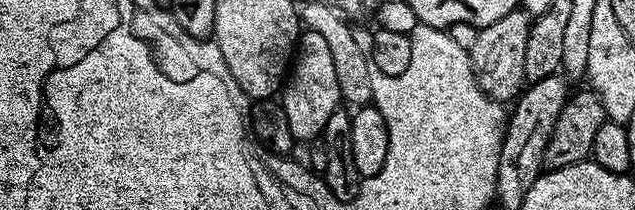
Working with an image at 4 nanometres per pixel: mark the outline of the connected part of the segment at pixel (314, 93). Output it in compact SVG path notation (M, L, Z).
M304 29L299 35L289 73L281 87L281 105L285 112L285 120L289 120L289 132L299 144L318 139L325 124L329 124L329 116L333 116L333 112L340 109L341 99L337 88L337 71L333 68L333 56L329 52L329 43L317 32Z

